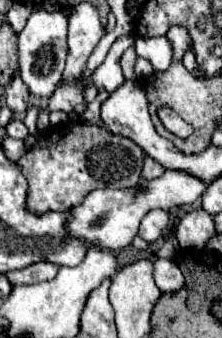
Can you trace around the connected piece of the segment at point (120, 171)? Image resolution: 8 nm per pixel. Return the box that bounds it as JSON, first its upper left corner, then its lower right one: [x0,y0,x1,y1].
[17,122,143,214]

